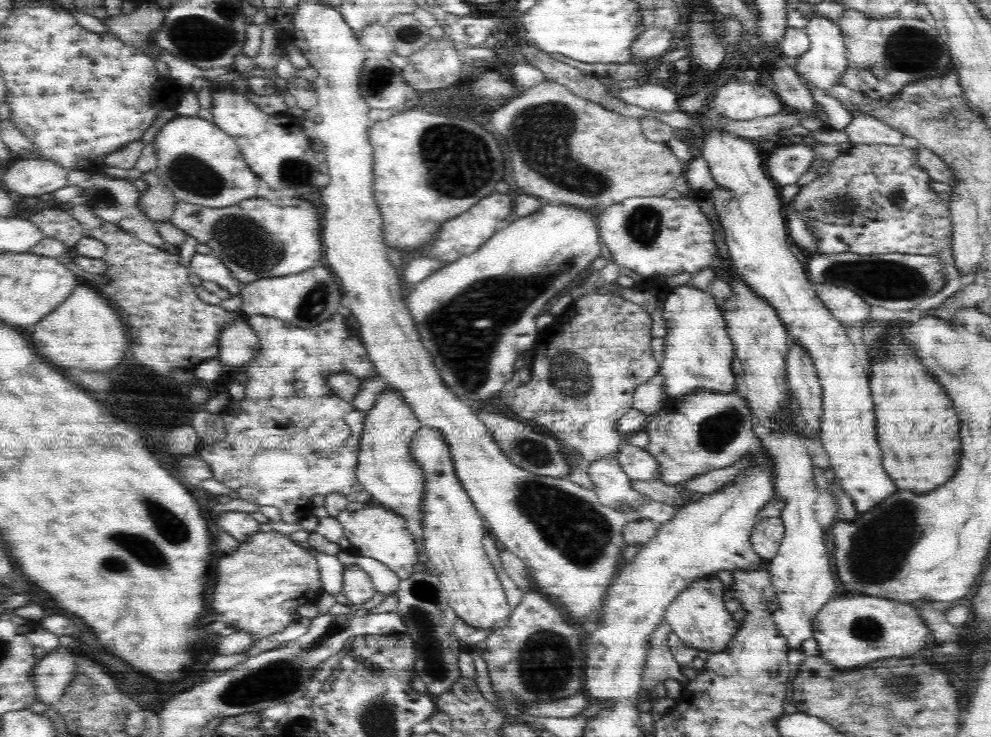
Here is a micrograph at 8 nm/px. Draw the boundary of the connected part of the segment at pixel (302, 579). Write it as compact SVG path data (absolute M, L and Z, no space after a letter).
M258 531L252 534L251 539L240 543L236 552L225 554L218 560L216 584L214 584L214 594L212 594L214 598L210 602L210 608L214 610L214 616L224 616L224 618L214 618L214 622L222 622L228 626L234 624L236 632L250 632L254 640L260 640L274 632L282 632L292 622L296 622L301 618L298 615L300 605L316 605L318 596L323 591L316 553L302 548L302 545L290 538L290 535L278 531Z

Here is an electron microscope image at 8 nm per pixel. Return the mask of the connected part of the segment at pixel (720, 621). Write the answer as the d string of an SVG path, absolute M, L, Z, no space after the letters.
M700 577L693 580L692 584L668 605L663 620L670 624L672 633L677 634L689 647L708 653L725 652L741 625L741 622L732 619L732 613L724 607L726 596L726 588L720 579Z

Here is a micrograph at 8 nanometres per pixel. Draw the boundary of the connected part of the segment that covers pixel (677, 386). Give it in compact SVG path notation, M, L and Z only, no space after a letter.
M684 285L670 289L670 294L666 297L663 306L663 317L668 326L668 333L665 337L664 358L659 363L659 370L663 375L664 391L670 400L693 393L698 389L712 391L716 393L731 393L736 391L735 382L738 377L732 373L730 364L734 358L735 350L727 332L724 313L710 291L694 288L694 286Z

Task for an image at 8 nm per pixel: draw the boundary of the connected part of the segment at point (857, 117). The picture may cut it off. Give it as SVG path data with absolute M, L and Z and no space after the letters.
M858 111L851 114L852 120L844 130L852 143L896 146L907 142L905 134L886 123Z

